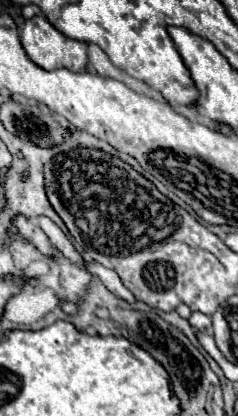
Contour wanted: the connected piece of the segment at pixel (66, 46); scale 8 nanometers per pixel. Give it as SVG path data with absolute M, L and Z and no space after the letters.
M34 16L24 22L20 42L28 58L44 70L66 68L80 72L86 68L88 44L64 36L44 16Z

